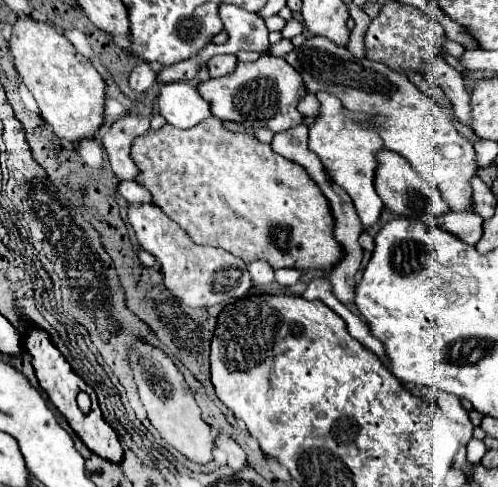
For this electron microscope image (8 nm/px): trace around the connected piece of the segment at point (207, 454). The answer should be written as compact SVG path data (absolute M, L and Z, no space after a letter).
M134 342L132 352L128 356L128 364L130 368L134 368L134 378L140 390L142 404L148 412L148 420L158 430L162 440L166 440L172 448L176 448L188 460L196 464L208 464L212 460L212 450L214 450L210 426L202 420L200 408L196 406L194 396L188 384L184 382L184 376L172 362L172 358L168 358L162 350L150 344Z

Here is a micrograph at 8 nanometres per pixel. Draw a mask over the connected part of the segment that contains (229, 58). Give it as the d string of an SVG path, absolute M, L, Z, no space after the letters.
M224 54L224 56L212 56L208 60L208 72L212 78L218 78L218 76L226 76L230 74L234 68L236 68L236 56L232 54Z

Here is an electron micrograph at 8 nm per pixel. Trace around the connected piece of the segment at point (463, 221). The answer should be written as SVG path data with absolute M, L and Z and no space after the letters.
M448 212L442 216L430 216L428 224L434 228L446 230L460 238L468 246L476 246L476 242L482 236L482 220L478 214L468 214L468 212Z

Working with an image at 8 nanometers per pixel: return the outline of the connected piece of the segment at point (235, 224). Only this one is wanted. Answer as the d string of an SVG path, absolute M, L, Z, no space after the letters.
M214 116L190 130L178 130L170 124L162 130L148 130L146 136L134 140L132 158L142 172L138 182L152 192L154 202L166 216L180 224L198 244L224 248L246 264L266 260L274 270L330 270L342 260L342 244L334 238L330 204L308 172L278 156L270 144L262 144L248 134L226 130Z

